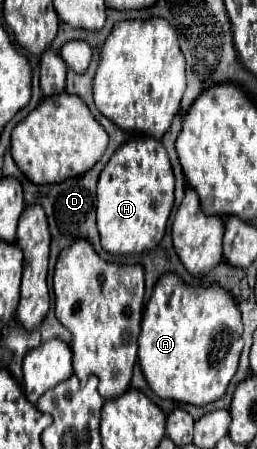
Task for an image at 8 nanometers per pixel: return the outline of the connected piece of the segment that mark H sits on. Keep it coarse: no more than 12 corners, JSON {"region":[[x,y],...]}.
{"region":[[155,137],[123,143],[97,183],[109,253],[153,251],[175,203]]}

